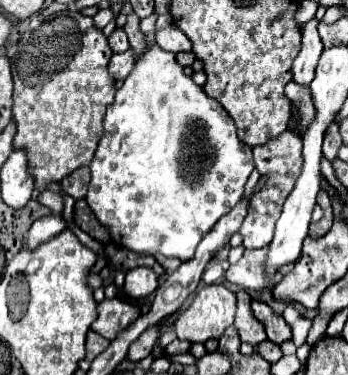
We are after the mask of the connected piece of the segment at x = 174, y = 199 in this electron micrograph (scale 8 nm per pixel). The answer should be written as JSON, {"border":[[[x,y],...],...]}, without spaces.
{"border":[[[149,39],[149,47],[137,57],[133,71],[117,89],[115,101],[107,105],[103,137],[89,169],[91,181],[85,201],[115,243],[143,255],[189,261],[199,241],[237,205],[255,165],[251,147],[241,143],[235,123],[221,103],[205,95],[203,87],[185,75],[173,53],[161,51]]]}

